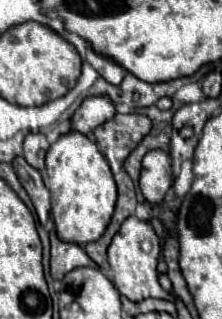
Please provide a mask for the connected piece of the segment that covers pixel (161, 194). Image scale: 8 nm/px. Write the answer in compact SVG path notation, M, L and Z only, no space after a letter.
M150 151L142 159L142 173L140 173L140 191L152 207L164 203L172 187L172 169L170 169L170 155L166 151Z

